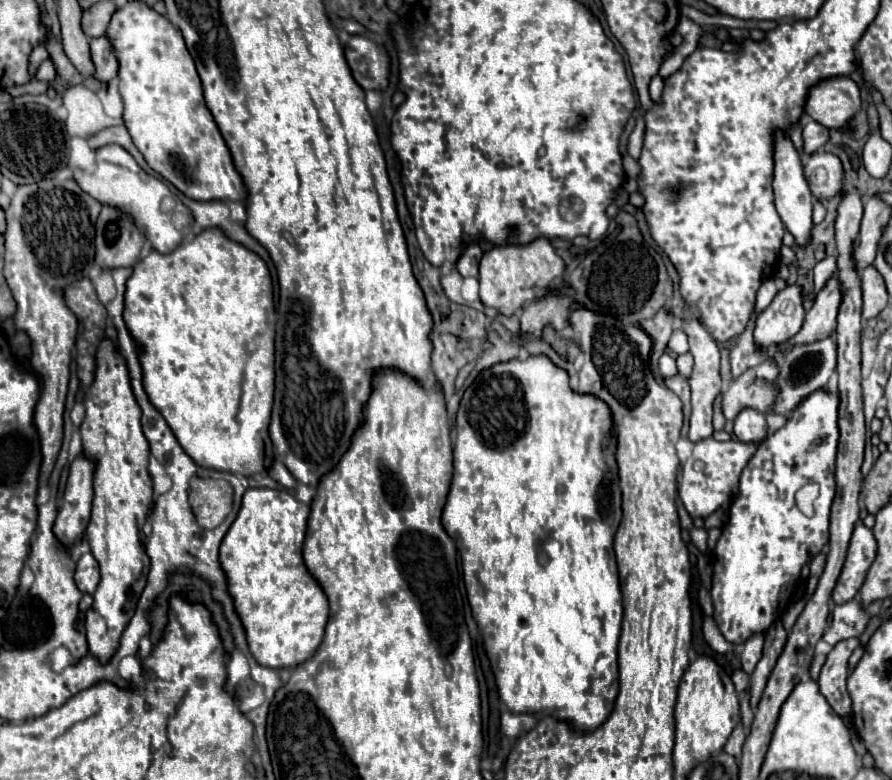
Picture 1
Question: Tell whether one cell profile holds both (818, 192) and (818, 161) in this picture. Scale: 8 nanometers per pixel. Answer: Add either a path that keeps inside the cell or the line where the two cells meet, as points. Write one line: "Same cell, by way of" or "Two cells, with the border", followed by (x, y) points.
Same cell, by way of (811, 168)

